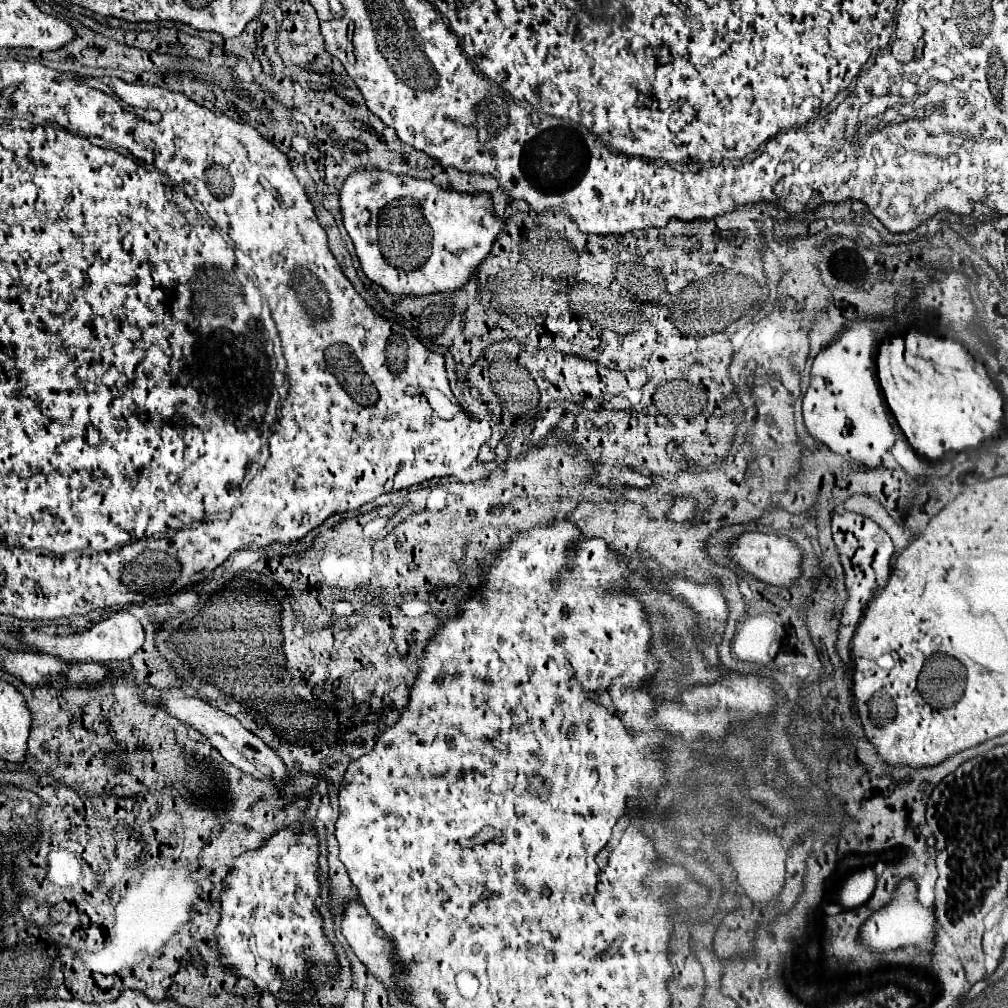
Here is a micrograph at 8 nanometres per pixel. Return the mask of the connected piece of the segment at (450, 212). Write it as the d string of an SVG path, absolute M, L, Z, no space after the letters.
M354 171L342 187L340 207L362 271L392 295L420 297L462 289L502 231L488 195L442 191L432 181L418 179L404 185L404 177L384 171Z

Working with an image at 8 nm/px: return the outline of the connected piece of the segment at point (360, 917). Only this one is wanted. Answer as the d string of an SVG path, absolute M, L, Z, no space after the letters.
M352 899L342 917L342 935L358 959L376 975L388 989L392 983L392 961L388 957L388 939L380 931L378 923L368 915L366 907Z

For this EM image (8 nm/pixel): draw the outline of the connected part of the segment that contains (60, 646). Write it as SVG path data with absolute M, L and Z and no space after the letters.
M120 611L114 613L112 617L96 623L90 631L78 633L78 635L66 635L66 637L58 637L58 635L48 635L48 633L40 633L40 631L20 631L20 639L28 645L38 647L42 653L46 655L60 655L64 659L76 659L76 661L124 661L128 657L132 657L144 643L144 629L142 623L130 615L128 611Z

